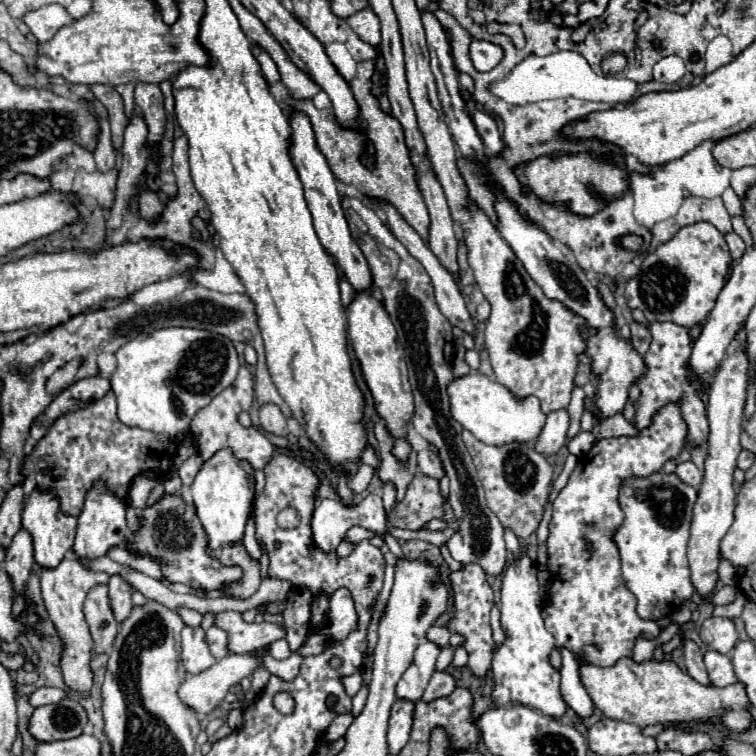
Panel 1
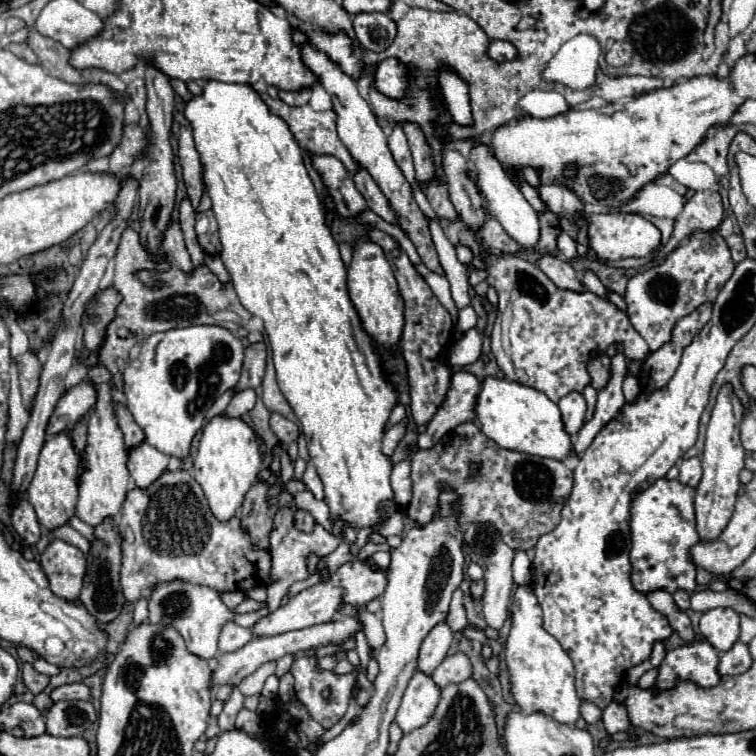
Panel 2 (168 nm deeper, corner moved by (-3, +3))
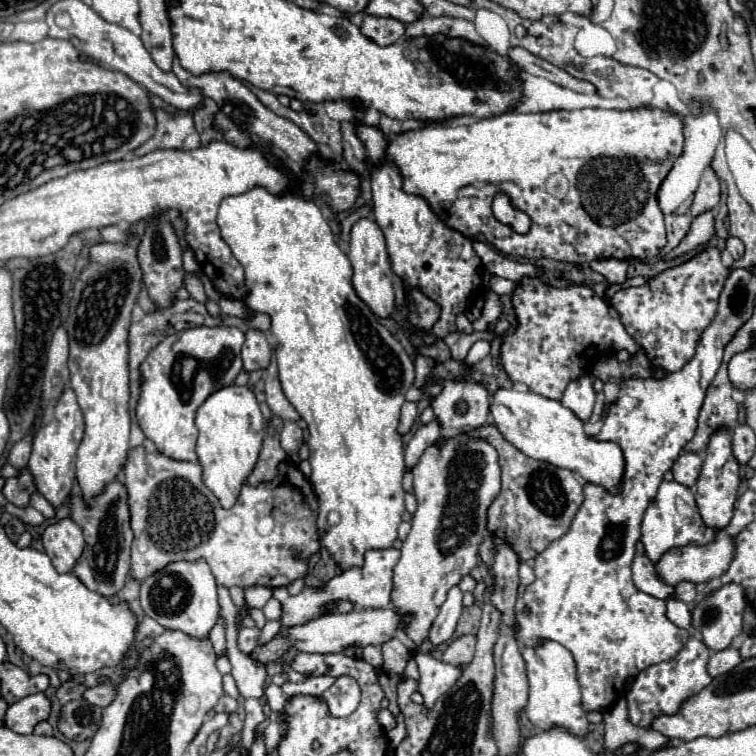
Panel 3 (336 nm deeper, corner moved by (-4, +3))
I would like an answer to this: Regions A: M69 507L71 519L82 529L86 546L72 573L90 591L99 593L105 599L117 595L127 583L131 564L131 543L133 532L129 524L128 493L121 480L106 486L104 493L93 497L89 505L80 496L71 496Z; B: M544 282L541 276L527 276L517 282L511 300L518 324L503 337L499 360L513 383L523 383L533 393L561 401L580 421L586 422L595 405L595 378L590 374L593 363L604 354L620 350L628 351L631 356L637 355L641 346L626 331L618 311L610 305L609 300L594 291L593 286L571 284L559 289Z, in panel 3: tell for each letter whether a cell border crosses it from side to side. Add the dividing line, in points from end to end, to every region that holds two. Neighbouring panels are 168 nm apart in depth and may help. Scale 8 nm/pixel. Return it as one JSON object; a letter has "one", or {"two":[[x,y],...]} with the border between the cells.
{"A":"one","B":{"two":[[589,374],[583,374],[573,380],[563,391],[561,400]]}}

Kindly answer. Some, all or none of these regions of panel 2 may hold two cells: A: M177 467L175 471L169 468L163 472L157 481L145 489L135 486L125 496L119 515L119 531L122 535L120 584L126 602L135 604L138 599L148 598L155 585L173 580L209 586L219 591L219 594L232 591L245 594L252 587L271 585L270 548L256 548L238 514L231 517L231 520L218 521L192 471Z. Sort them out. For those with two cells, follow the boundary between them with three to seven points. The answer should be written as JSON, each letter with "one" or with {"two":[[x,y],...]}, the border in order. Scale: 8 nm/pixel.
{"A":"one"}

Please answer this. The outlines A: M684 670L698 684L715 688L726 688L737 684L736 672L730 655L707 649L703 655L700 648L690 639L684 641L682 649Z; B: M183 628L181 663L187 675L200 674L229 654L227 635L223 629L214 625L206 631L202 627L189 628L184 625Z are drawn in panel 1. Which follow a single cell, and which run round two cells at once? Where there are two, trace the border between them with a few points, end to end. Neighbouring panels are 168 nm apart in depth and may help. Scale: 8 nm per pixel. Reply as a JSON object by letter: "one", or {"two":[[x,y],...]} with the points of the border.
{"A":{"two":[[703,655],[702,659],[705,670],[713,686]]},"B":{"two":[[205,631],[204,640],[207,648],[216,660]]}}

